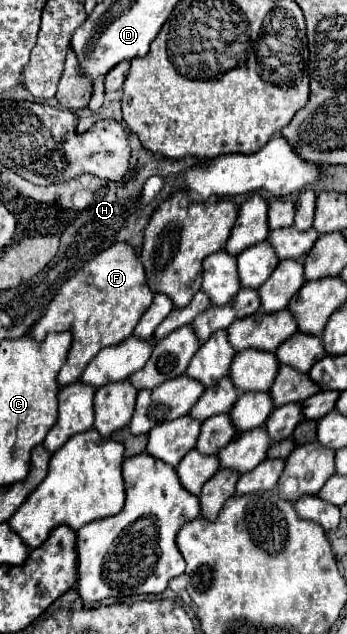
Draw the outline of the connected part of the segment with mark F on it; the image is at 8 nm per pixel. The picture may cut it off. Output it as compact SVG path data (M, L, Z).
M117 243L87 261L77 275L65 281L53 301L49 303L45 315L35 325L31 337L41 341L51 331L73 331L73 345L69 357L59 371L59 385L65 387L79 379L87 363L103 349L121 343L129 337L139 323L141 315L149 309L153 301L153 291L147 283L145 267L137 251L129 243Z

